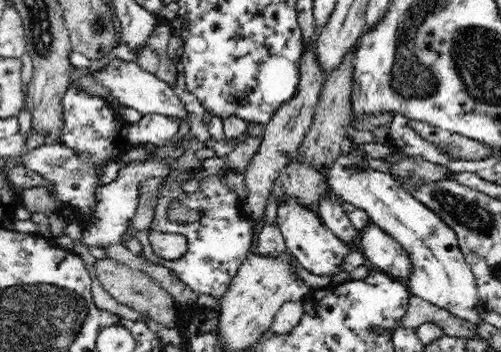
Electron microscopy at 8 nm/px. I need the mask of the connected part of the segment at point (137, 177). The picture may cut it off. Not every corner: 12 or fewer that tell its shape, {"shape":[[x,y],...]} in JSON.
{"shape":[[155,158],[122,165],[96,187],[96,218],[82,243],[123,243],[139,199],[139,183],[155,173]]}

